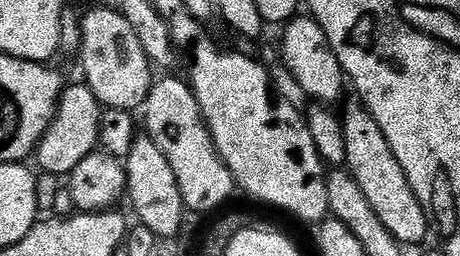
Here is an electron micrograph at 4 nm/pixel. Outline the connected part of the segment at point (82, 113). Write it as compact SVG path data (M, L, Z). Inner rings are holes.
M77 81L76 84L65 86L60 94L60 103L56 107L56 116L46 129L42 141L34 152L34 163L43 174L67 177L87 155L97 150L100 141L100 116L102 108L88 88L88 84Z

